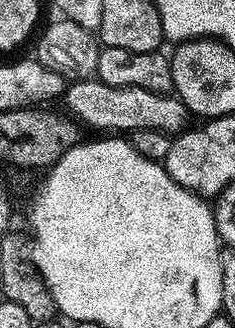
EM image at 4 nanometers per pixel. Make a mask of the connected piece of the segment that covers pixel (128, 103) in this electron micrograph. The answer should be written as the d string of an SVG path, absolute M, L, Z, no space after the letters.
M98 80L70 83L61 95L61 102L67 105L66 113L76 123L84 122L99 130L95 132L130 132L141 128L179 132L184 129L183 121L189 118L187 107L171 94L145 92L145 88L113 88Z

